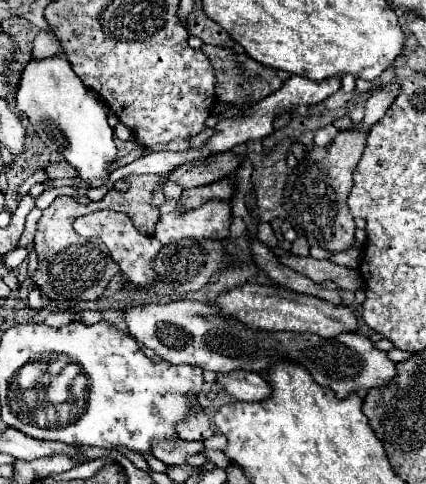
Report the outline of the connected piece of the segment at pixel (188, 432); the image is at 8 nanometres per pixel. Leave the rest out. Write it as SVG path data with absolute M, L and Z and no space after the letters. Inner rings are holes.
M197 407L197 413L193 417L189 417L187 421L177 425L177 433L185 441L205 441L215 435L215 429L213 429L209 417L205 415L205 411L201 407Z

